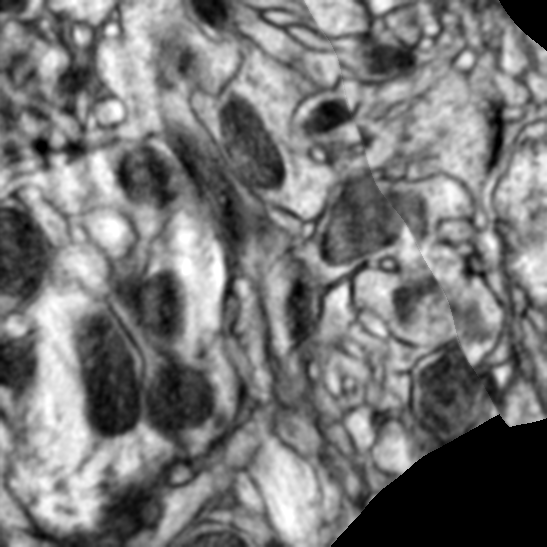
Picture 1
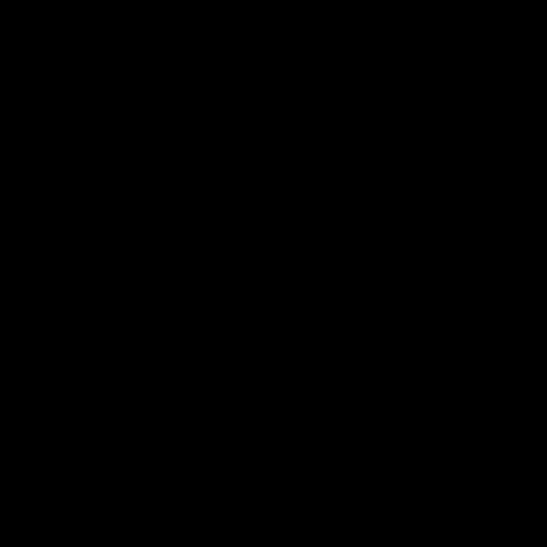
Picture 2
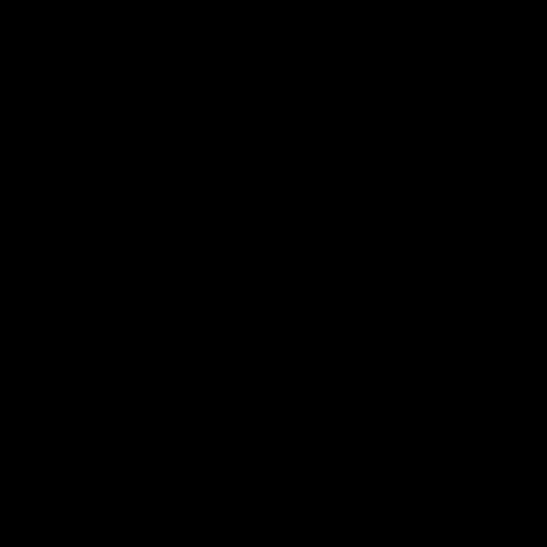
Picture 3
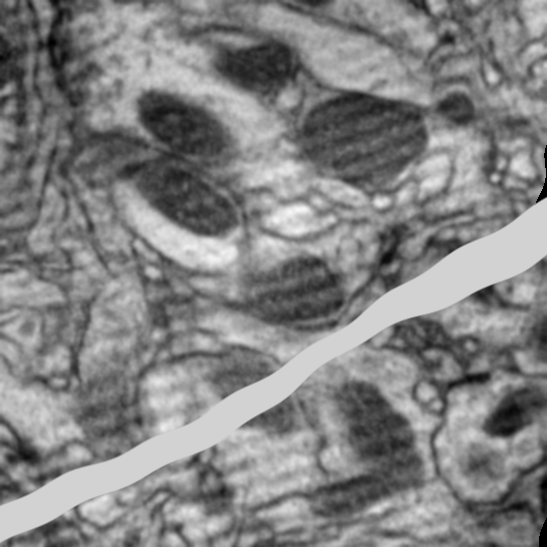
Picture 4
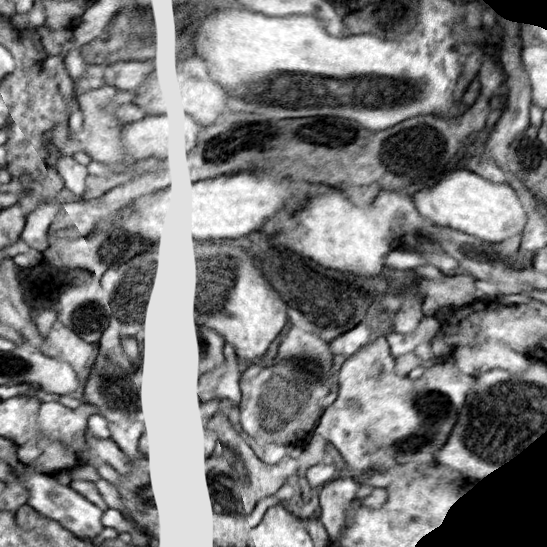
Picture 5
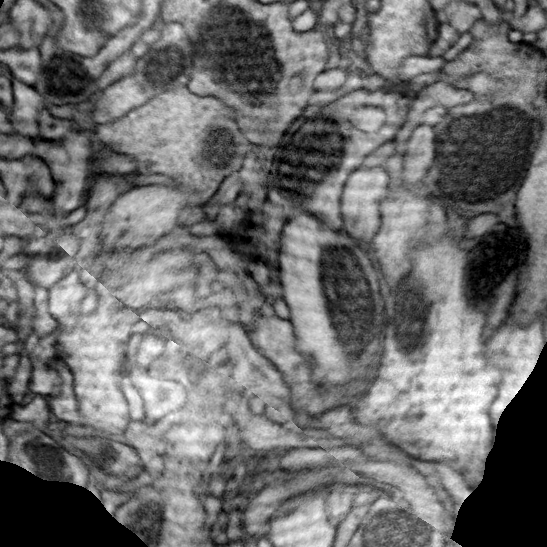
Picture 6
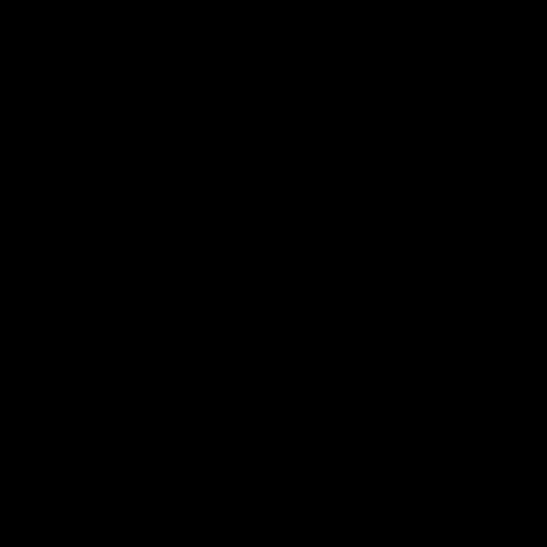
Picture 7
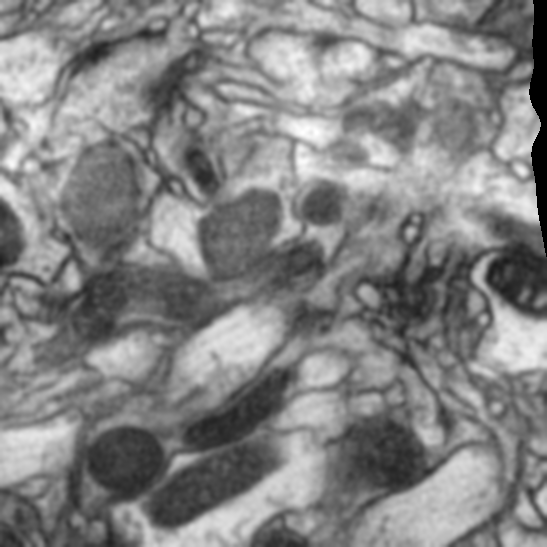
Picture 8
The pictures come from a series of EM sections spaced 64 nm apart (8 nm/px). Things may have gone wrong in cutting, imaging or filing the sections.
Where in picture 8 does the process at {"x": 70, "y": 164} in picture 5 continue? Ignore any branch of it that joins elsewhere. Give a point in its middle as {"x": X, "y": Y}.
{"x": 367, "y": 293}

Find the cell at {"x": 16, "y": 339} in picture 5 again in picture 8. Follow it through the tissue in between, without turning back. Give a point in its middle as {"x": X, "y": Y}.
{"x": 424, "y": 132}

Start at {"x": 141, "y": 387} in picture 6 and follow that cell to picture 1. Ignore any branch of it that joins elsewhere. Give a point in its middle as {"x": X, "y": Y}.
{"x": 374, "y": 325}

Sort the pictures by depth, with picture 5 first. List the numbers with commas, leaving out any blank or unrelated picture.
5, 8, 1, 4, 6

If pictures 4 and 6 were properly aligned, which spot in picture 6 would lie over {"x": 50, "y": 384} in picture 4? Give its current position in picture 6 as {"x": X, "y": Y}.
{"x": 125, "y": 349}

